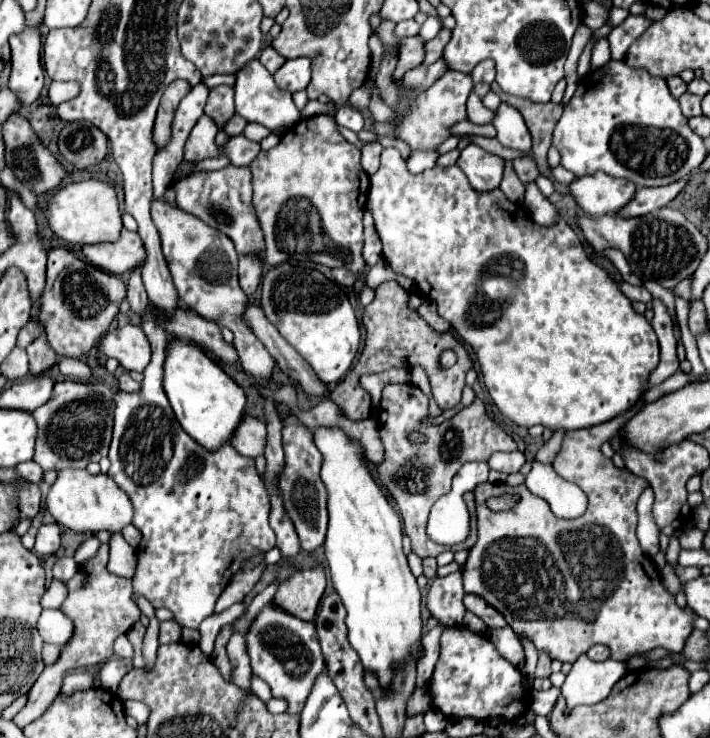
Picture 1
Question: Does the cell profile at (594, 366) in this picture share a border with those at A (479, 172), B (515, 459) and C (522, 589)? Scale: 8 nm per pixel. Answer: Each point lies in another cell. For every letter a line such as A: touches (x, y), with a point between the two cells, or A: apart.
A: touches (470, 183)
B: apart
C: touches (610, 419)

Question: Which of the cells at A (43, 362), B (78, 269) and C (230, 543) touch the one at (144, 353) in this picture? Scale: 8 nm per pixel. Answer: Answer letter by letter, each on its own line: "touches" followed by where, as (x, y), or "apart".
A: apart
B: touches (100, 339)
C: touches (150, 346)

